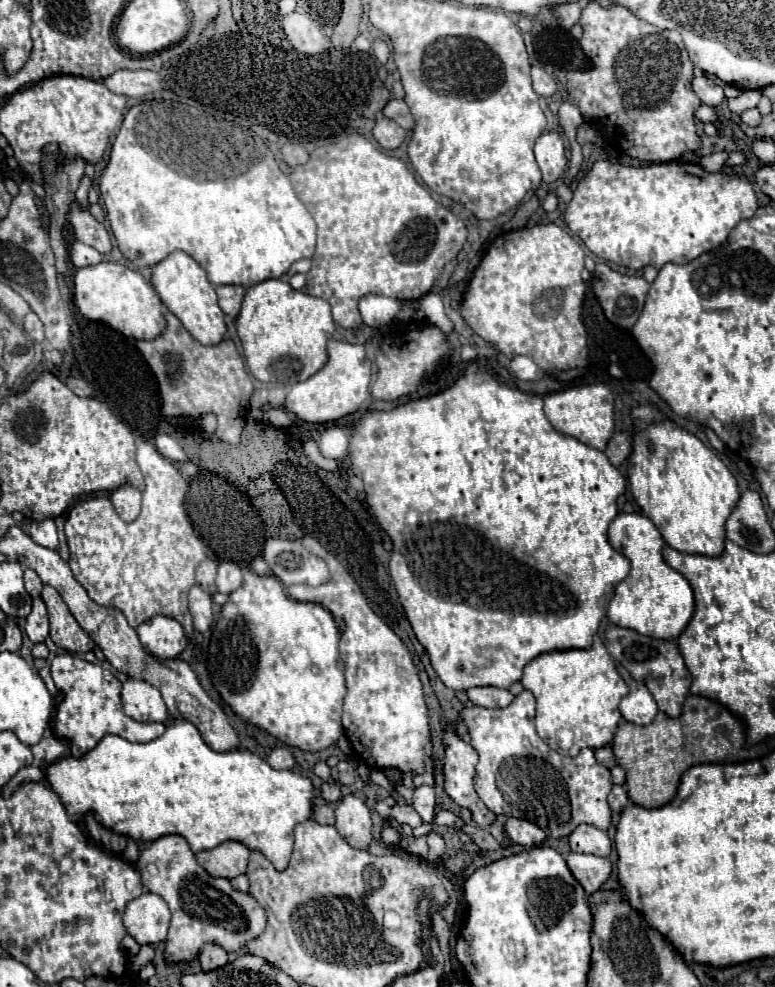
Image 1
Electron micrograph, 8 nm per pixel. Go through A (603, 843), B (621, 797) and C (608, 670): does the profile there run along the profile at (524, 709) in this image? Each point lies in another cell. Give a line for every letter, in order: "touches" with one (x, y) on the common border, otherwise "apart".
A: touches (589, 825)
B: touches (607, 800)
C: touches (544, 739)

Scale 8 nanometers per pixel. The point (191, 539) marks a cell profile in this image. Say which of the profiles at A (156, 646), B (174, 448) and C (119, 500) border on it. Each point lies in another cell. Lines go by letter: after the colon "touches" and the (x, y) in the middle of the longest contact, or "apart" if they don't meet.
A: touches (169, 617)
B: touches (163, 455)
C: touches (123, 519)

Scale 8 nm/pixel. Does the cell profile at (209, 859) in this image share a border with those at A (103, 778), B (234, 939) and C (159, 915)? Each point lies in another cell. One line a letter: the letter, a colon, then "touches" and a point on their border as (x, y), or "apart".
A: touches (225, 841)
B: touches (207, 871)
C: apart

